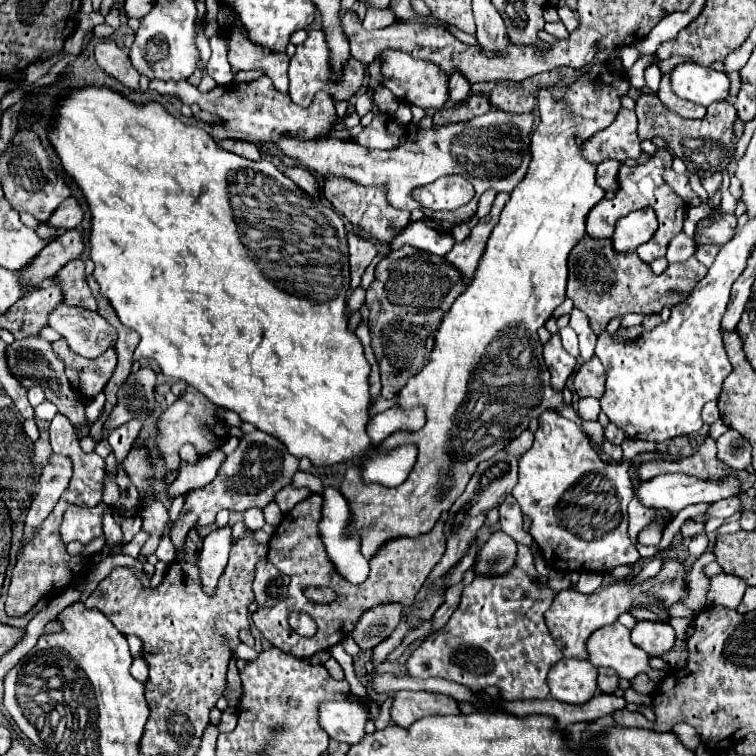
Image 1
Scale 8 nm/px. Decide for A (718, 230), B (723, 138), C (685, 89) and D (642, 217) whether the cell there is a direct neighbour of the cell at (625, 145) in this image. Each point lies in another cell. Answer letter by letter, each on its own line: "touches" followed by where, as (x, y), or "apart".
A: apart
B: touches (637, 124)
C: apart
D: apart

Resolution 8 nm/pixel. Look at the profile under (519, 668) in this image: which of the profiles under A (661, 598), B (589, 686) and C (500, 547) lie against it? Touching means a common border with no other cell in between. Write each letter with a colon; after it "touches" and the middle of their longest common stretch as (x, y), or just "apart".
A: touches (549, 630)
B: touches (547, 675)
C: touches (496, 576)

